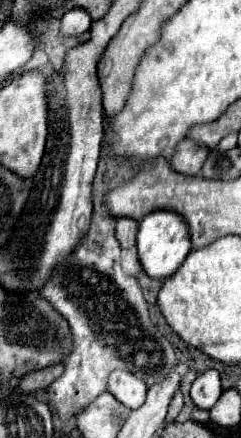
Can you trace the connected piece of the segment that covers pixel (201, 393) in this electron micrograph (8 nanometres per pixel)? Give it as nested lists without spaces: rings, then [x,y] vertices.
[[[207,370],[199,374],[191,386],[191,398],[195,406],[199,406],[201,410],[213,408],[213,404],[219,400],[221,394],[223,394],[223,388],[221,388],[221,378],[217,370]]]

